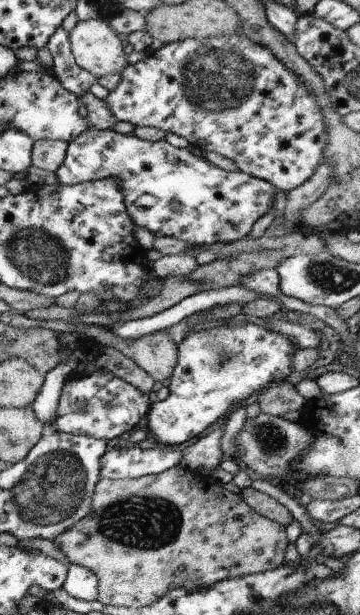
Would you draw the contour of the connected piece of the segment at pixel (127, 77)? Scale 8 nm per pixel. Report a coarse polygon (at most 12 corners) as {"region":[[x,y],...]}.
{"region":[[238,33],[151,47],[108,92],[276,190],[320,165],[323,116]]}

